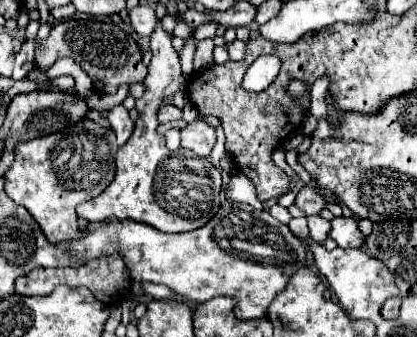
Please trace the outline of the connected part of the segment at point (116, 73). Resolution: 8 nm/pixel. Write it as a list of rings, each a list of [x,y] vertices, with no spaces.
[[[70,18],[54,24],[48,38],[36,48],[36,62],[42,70],[48,70],[58,58],[72,58],[80,64],[92,78],[96,92],[114,94],[120,84],[136,84],[146,78],[146,66],[142,64],[138,44],[108,18]]]

